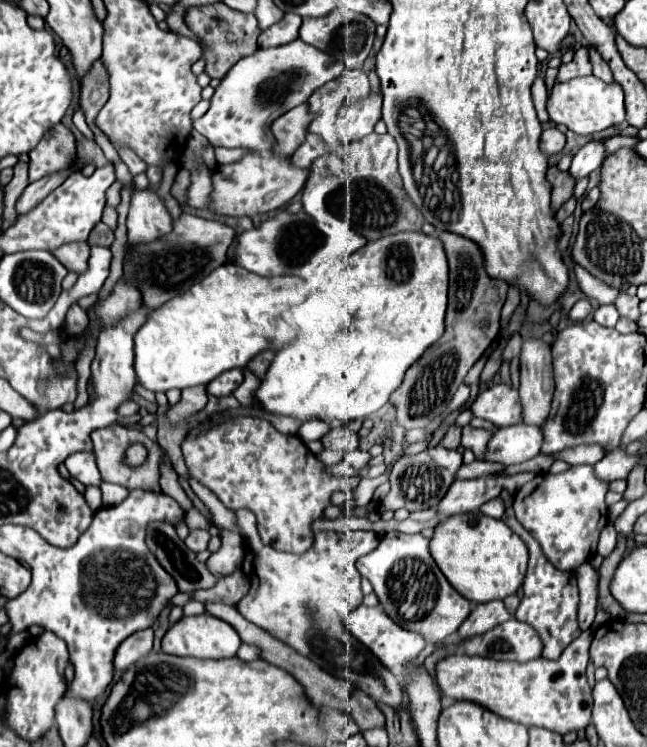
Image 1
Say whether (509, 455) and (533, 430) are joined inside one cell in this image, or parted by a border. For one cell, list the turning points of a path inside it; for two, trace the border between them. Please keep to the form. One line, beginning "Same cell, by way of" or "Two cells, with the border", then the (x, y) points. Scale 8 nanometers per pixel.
Same cell, by way of (527, 439)

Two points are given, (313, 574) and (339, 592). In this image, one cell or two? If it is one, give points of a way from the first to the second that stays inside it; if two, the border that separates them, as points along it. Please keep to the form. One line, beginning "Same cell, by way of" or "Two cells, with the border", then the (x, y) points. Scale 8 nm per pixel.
Same cell, by way of (337, 585)

